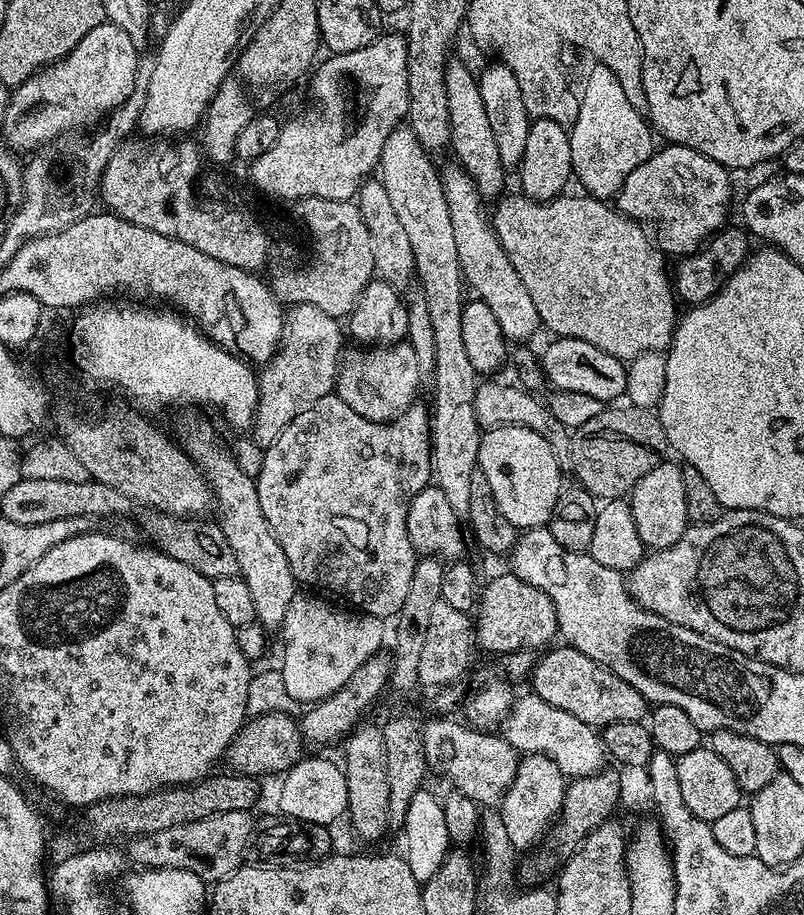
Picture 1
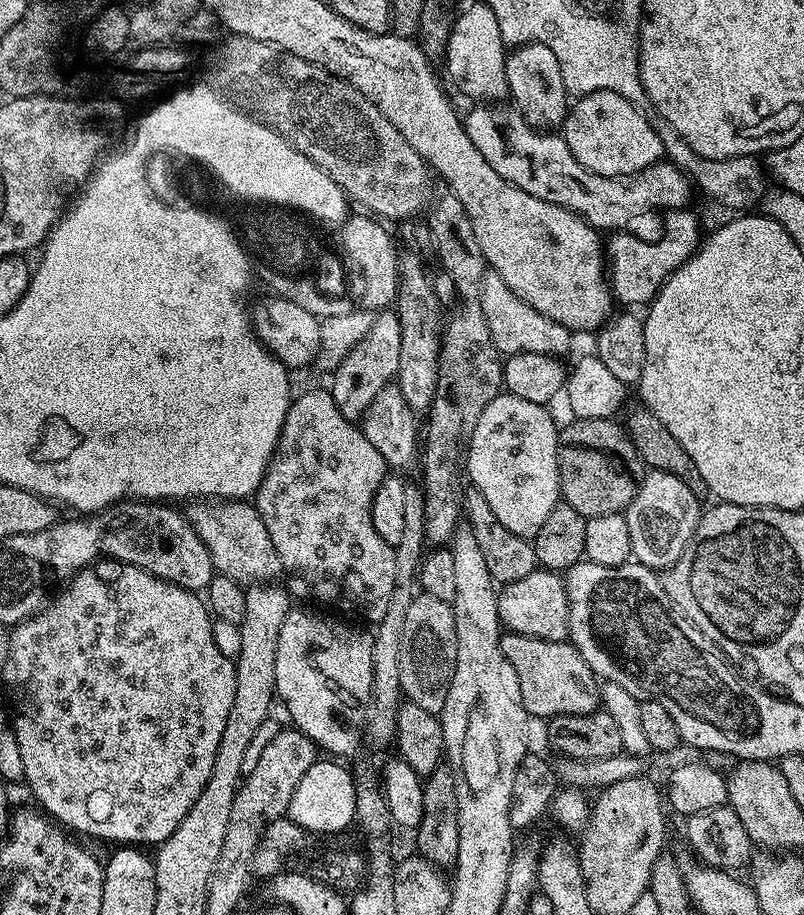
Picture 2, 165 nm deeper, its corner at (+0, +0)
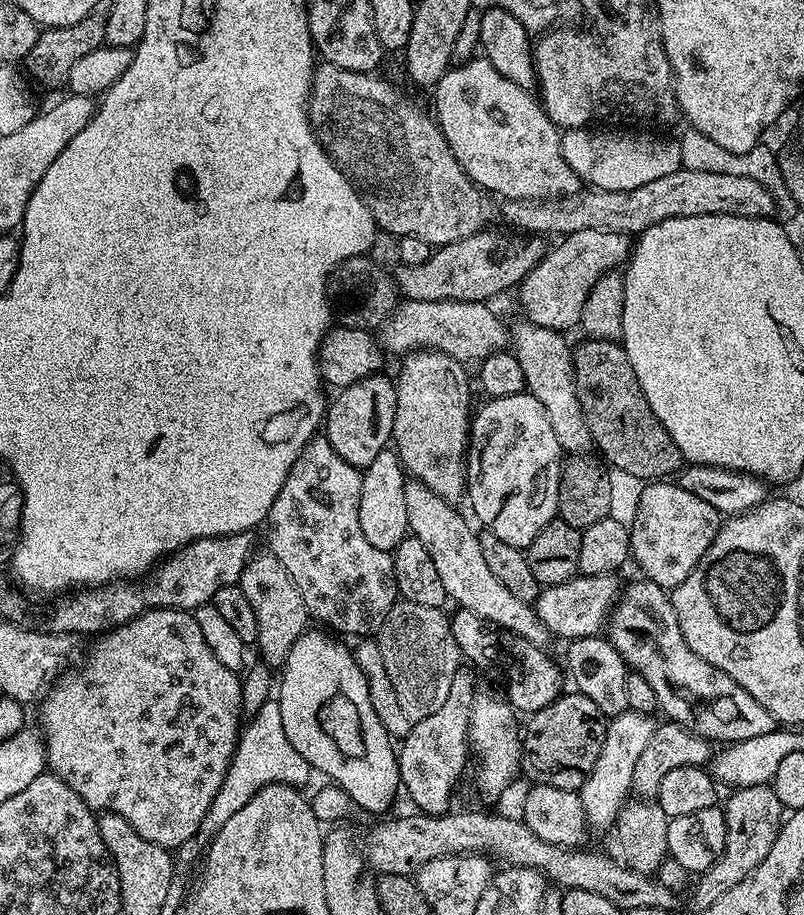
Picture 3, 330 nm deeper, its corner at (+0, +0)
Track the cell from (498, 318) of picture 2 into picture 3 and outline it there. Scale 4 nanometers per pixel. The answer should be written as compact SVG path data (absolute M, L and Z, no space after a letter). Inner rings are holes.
M521 322L517 328L513 327L510 332L510 344L522 366L525 389L531 396L538 398L538 402L542 402L542 410L546 410L546 418L550 418L550 426L554 426L554 438L558 438L558 446L568 454L584 454L587 453L587 448L593 447L592 435L584 425L582 406L576 397L576 367L572 361L574 352L570 344L568 348L564 338L566 338L564 332L556 332L552 328L539 328L537 324L527 322Z

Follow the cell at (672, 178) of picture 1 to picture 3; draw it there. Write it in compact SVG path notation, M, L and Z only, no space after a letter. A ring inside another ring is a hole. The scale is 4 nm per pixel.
M472 58L449 67L434 85L434 93L436 92L434 119L439 124L454 158L458 158L458 162L464 167L464 173L478 188L483 188L496 198L504 196L505 201L551 202L581 191L580 176L570 168L562 154L561 129L557 128L556 123L544 113L541 101L529 89L503 77L490 61L485 58L476 59Z

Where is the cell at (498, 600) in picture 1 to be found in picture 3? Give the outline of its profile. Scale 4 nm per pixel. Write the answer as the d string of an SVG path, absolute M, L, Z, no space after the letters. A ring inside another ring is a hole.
M615 575L581 576L561 584L550 584L541 587L540 597L534 602L536 617L553 637L561 636L564 642L571 642L583 636L601 635L606 621L622 592L622 584L616 581Z

